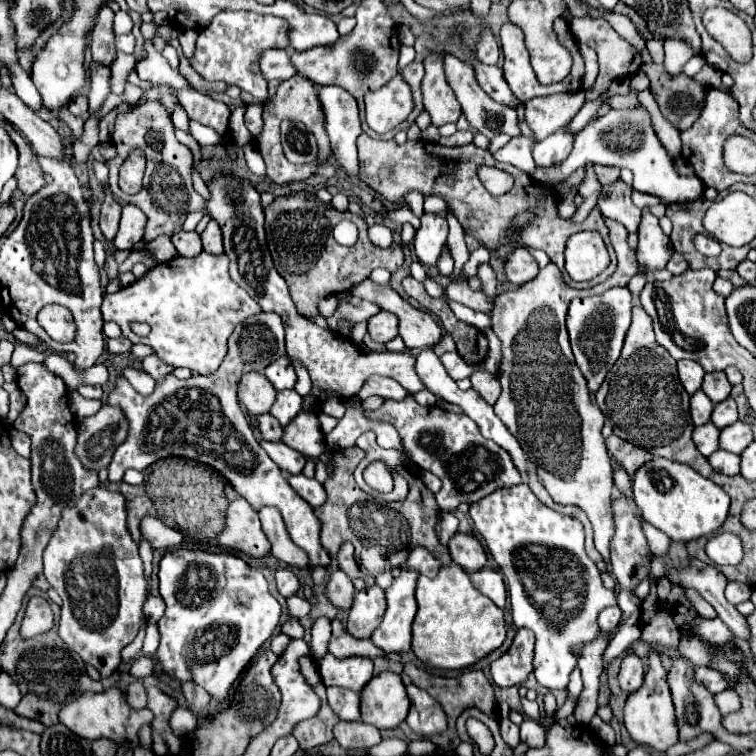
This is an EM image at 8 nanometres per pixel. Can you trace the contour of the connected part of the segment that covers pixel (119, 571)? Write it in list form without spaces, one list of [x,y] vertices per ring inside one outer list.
[[[98,487],[90,489],[72,509],[68,509],[68,513],[64,513],[52,541],[48,543],[48,549],[44,551],[44,575],[62,597],[62,617],[58,623],[62,641],[88,665],[96,667],[102,677],[112,677],[122,663],[120,651],[132,643],[138,633],[142,605],[146,601],[144,567],[138,555],[138,545],[130,539],[126,529],[126,509],[120,493]]]

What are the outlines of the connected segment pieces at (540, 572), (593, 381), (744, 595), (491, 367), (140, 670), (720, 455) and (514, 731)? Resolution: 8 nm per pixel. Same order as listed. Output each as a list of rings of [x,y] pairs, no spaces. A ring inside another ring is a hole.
[[[526,483],[516,485],[516,487],[504,487],[504,489],[500,489],[500,491],[496,491],[496,493],[488,495],[488,497],[484,497],[484,499],[472,503],[472,505],[470,505],[470,517],[472,517],[474,525],[476,525],[476,529],[484,535],[484,539],[486,539],[486,543],[488,543],[488,549],[490,549],[490,553],[492,553],[492,557],[494,557],[494,561],[500,565],[500,569],[502,569],[502,573],[504,573],[504,577],[506,577],[506,581],[508,581],[514,625],[516,625],[516,627],[526,627],[526,629],[534,631],[534,635],[536,635],[536,647],[534,647],[534,677],[536,677],[536,681],[538,681],[540,685],[548,687],[548,689],[554,689],[554,691],[566,689],[566,687],[568,687],[570,673],[578,667],[578,657],[580,657],[580,653],[582,653],[582,647],[588,645],[590,641],[594,641],[594,639],[600,635],[600,627],[598,627],[598,623],[596,623],[598,613],[600,613],[604,607],[608,607],[608,605],[616,605],[616,591],[610,591],[610,589],[606,589],[606,587],[602,585],[602,581],[600,581],[600,571],[598,571],[596,563],[594,563],[594,561],[586,555],[586,551],[584,551],[584,527],[582,527],[582,523],[580,523],[578,519],[574,519],[574,517],[562,515],[562,513],[558,513],[558,511],[546,507],[546,505],[530,491],[530,487],[528,487]]]
[[[614,287],[602,295],[574,299],[570,303],[568,319],[566,319],[570,345],[576,357],[576,365],[580,367],[584,379],[588,381],[588,389],[592,397],[600,389],[606,373],[612,369],[612,365],[620,357],[624,335],[630,327],[630,317],[632,317],[632,297],[626,287]]]
[[[732,581],[732,583],[726,585],[726,599],[732,605],[738,605],[738,603],[748,601],[750,595],[752,595],[752,589],[748,589],[748,585],[740,585],[736,581]]]
[[[488,327],[488,329],[484,329],[484,335],[486,335],[486,339],[488,343],[490,343],[490,351],[487,353],[486,357],[486,367],[488,367],[488,371],[490,373],[496,373],[496,369],[498,369],[498,363],[500,363],[500,339],[494,335],[494,331]]]
[[[141,656],[137,661],[133,662],[129,673],[132,676],[146,677],[150,676],[153,673],[154,663],[153,660],[147,656]]]
[[[714,451],[710,457],[708,457],[712,469],[716,469],[718,473],[724,473],[724,475],[738,475],[740,473],[740,457],[738,455],[732,455],[728,451]]]
[[[502,719],[502,721],[500,721],[500,731],[502,731],[502,739],[504,739],[510,747],[516,747],[516,745],[520,743],[518,725],[514,725],[510,719]]]

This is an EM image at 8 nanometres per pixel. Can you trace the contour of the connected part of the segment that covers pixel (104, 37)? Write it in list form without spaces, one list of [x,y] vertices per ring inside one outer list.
[[[104,5],[104,9],[100,9],[98,13],[96,27],[92,29],[92,35],[90,35],[92,59],[104,67],[112,67],[112,63],[116,61],[112,19],[114,19],[114,11],[108,5]]]

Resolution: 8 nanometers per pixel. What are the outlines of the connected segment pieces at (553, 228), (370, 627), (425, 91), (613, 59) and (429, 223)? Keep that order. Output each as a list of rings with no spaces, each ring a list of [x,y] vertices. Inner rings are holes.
[[[550,195],[548,201],[544,201],[544,205],[540,205],[540,217],[538,217],[532,225],[528,225],[528,229],[524,229],[524,241],[528,241],[528,245],[532,245],[532,247],[538,247],[538,249],[546,251],[546,255],[548,255],[548,257],[558,265],[558,269],[562,271],[564,281],[570,283],[570,285],[576,287],[576,289],[586,289],[586,287],[593,287],[605,281],[615,272],[617,267],[617,257],[609,239],[609,229],[606,229],[604,221],[602,221],[602,217],[600,217],[600,211],[594,209],[594,211],[590,213],[590,217],[588,217],[584,223],[572,223],[572,221],[568,221],[568,219],[560,219],[560,217],[556,215],[556,207],[558,207],[558,199],[556,199],[554,195]],[[578,231],[600,231],[611,259],[608,268],[588,283],[576,283],[576,281],[572,281],[572,279],[568,277],[566,269],[564,269],[564,249],[566,249],[566,241],[568,241],[568,237],[570,237],[572,233],[578,233]]]
[[[378,585],[362,589],[360,593],[356,593],[354,605],[348,615],[348,623],[346,623],[348,633],[358,639],[370,637],[374,629],[380,625],[384,611],[386,611],[384,591]]]
[[[438,51],[424,59],[426,75],[422,79],[422,99],[424,109],[430,113],[432,125],[436,127],[442,127],[444,123],[456,123],[462,115],[462,107],[446,81],[444,55],[446,51]]]
[[[574,17],[570,31],[572,31],[572,33],[578,31],[578,35],[574,35],[574,37],[578,37],[576,41],[578,41],[578,43],[586,43],[588,47],[592,47],[592,49],[598,53],[600,75],[598,75],[596,85],[592,87],[592,93],[586,93],[586,101],[592,101],[592,99],[596,99],[602,91],[606,91],[608,85],[610,85],[610,81],[614,81],[614,79],[624,79],[624,77],[628,77],[628,75],[640,71],[640,67],[642,67],[642,55],[640,55],[640,51],[638,51],[632,43],[628,43],[626,39],[622,39],[622,37],[612,29],[612,25],[610,25],[608,21],[604,21],[604,19],[590,19],[590,17],[584,17],[584,19]]]
[[[422,215],[422,227],[414,237],[414,253],[426,267],[436,267],[446,245],[448,223],[436,215]]]

